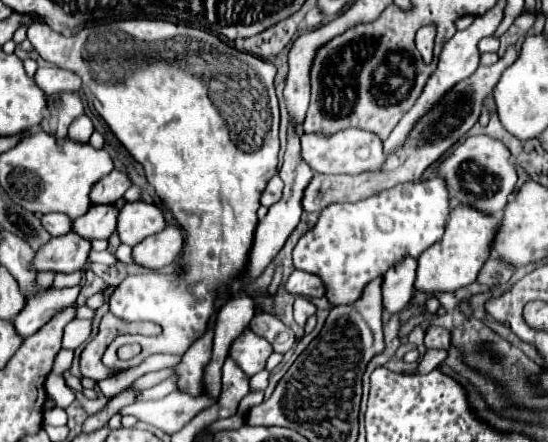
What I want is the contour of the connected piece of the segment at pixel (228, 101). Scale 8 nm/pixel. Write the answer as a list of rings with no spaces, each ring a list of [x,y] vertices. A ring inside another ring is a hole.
[[[121,20],[109,26],[85,28],[75,36],[57,34],[45,24],[31,24],[27,28],[27,40],[43,60],[81,76],[81,90],[93,102],[95,110],[107,122],[117,140],[143,166],[147,182],[155,188],[163,206],[173,214],[185,232],[185,246],[175,260],[179,268],[177,272],[143,272],[139,276],[129,276],[115,288],[109,300],[109,312],[113,316],[121,320],[151,320],[159,324],[163,332],[159,336],[137,336],[137,344],[141,344],[143,350],[127,362],[117,358],[117,350],[127,344],[127,336],[115,338],[103,354],[103,364],[125,372],[139,366],[151,354],[181,356],[205,334],[207,324],[217,310],[215,302],[219,298],[225,298],[225,302],[233,298],[229,284],[247,270],[249,250],[259,222],[259,198],[267,180],[277,174],[279,106],[273,86],[277,72],[275,64],[253,54],[239,52],[209,32],[165,20]],[[115,74],[125,74],[125,78],[115,82]],[[229,130],[257,130],[257,134],[237,134],[235,144]]]

